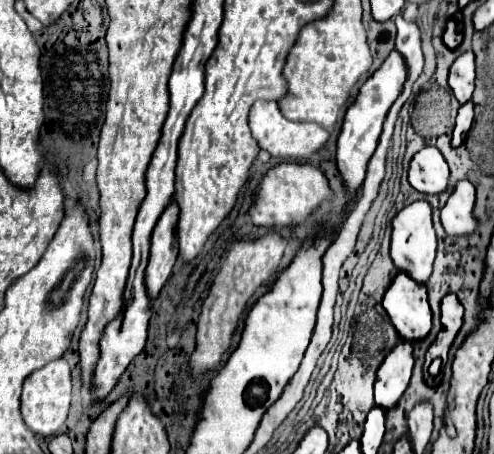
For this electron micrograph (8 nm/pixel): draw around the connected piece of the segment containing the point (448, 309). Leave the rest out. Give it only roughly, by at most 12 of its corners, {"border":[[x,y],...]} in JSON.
{"border":[[455,293],[441,299],[441,331],[427,349],[427,365],[435,357],[447,361],[463,323],[463,305]]}

